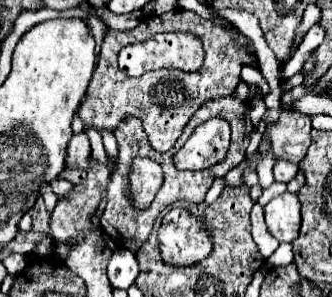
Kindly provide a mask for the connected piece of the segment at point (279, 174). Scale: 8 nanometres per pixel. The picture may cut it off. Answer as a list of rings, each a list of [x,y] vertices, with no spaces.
[[[278,159],[276,165],[274,165],[274,181],[282,181],[282,183],[288,183],[296,177],[298,173],[298,165],[292,165],[284,159]]]

